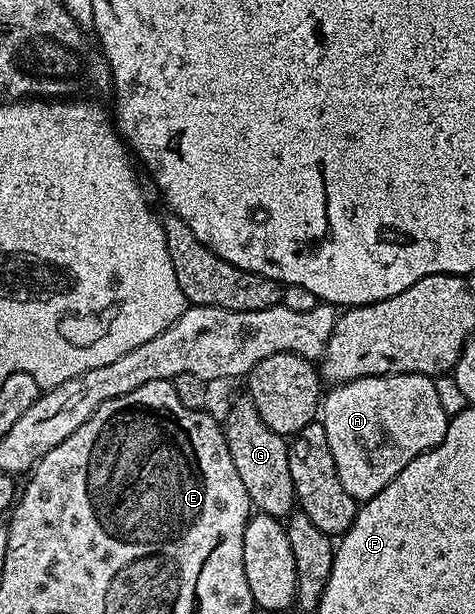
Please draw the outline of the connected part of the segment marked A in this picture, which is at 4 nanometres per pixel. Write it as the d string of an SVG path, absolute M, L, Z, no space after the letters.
M368 375L330 391L323 399L327 445L331 445L343 489L358 501L375 497L415 457L435 449L447 433L451 416L443 413L439 393L428 375Z

